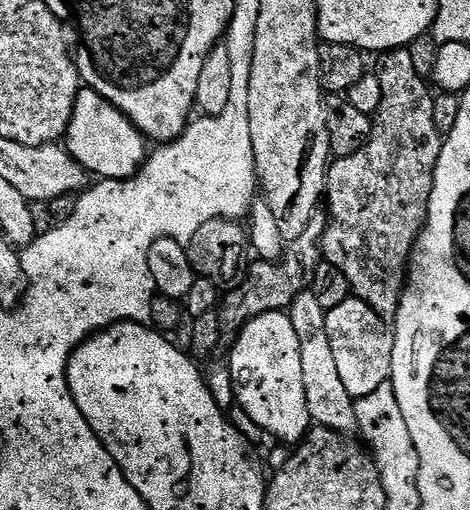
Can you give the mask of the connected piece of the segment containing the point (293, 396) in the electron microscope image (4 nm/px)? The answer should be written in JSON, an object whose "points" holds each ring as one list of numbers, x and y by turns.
{"points":[[277,310,264,316,256,316,244,329,238,333,229,347,230,379,234,385,233,397,237,405,248,412,252,420,265,431,270,438,274,437,282,444,297,444,305,438,312,429,310,413,308,412,308,396,304,396,304,371,300,365,300,340,296,337,296,328,292,328,289,313]]}

